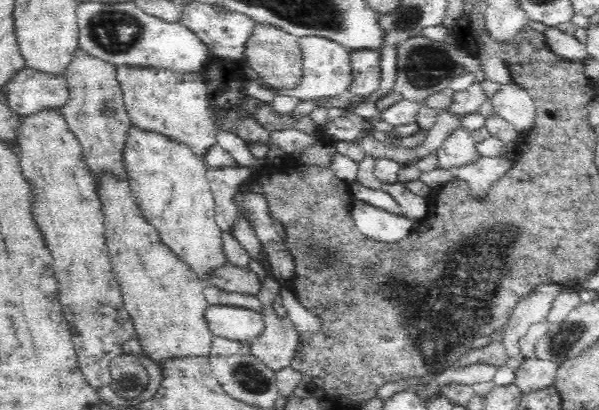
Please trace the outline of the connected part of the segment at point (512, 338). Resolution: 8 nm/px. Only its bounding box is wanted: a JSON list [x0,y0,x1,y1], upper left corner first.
[501,284,562,357]

